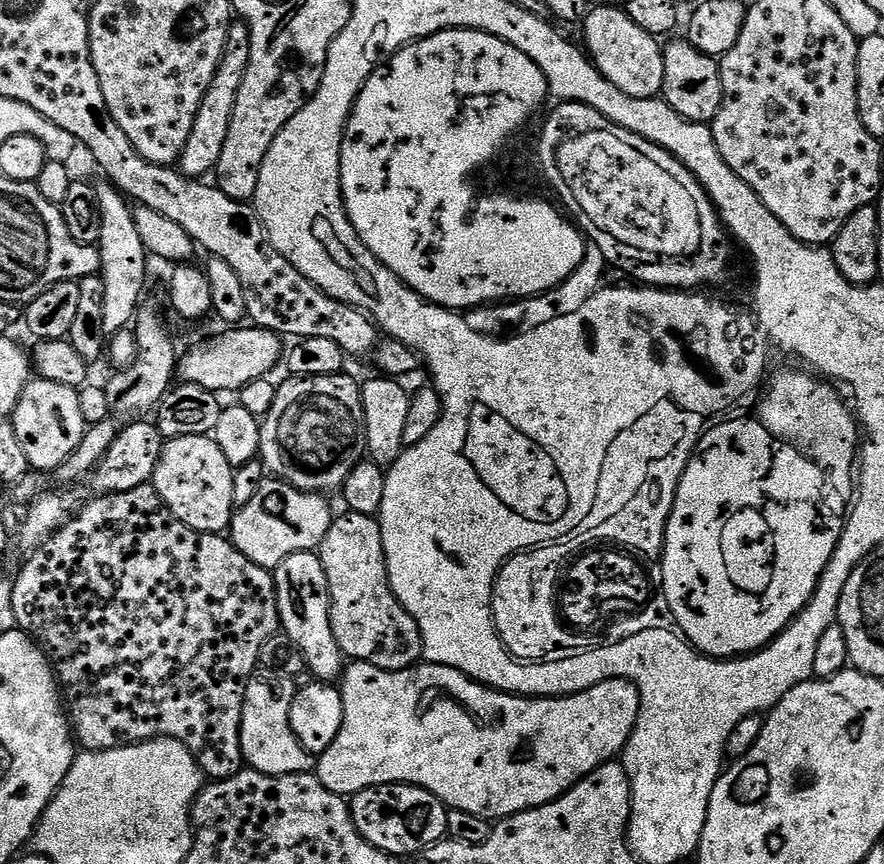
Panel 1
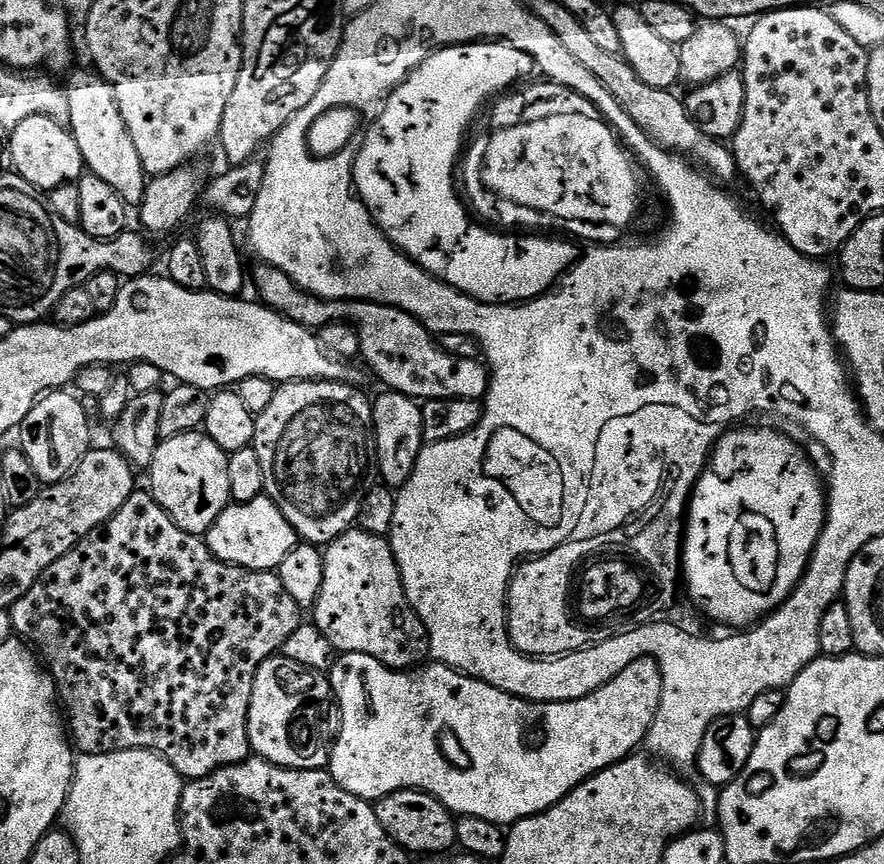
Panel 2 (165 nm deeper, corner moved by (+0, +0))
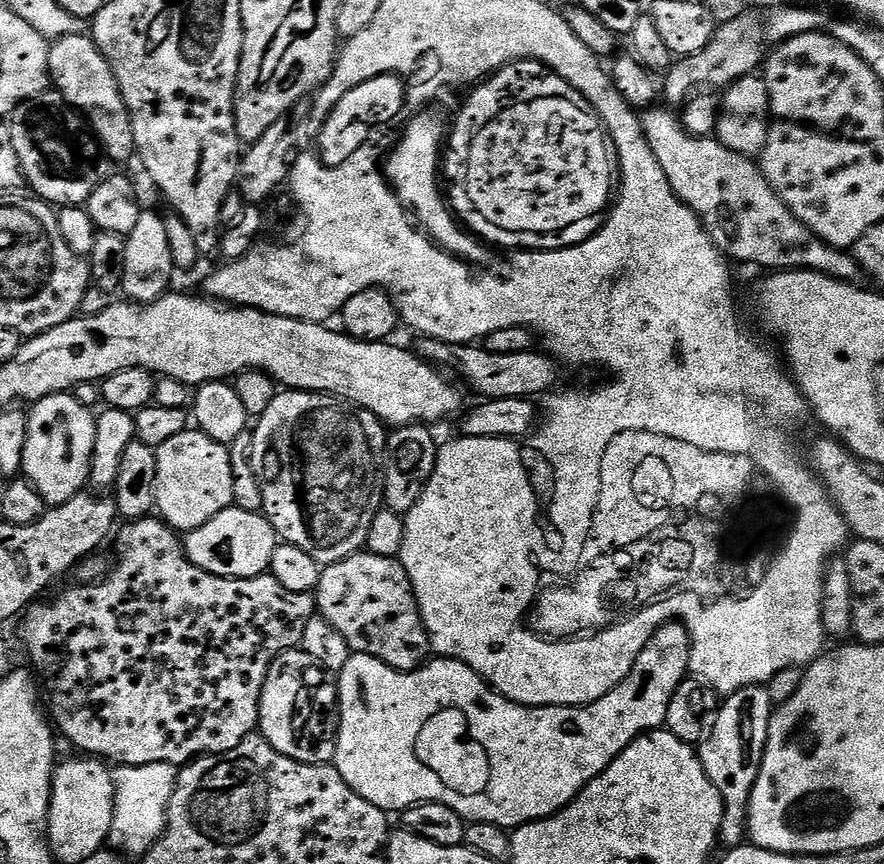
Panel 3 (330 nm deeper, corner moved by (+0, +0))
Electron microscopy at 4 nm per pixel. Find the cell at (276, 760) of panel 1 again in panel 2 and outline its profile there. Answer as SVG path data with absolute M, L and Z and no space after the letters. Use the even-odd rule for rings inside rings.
M283 654L272 656L258 670L250 698L248 741L259 759L280 768L324 770L330 764L330 744L324 741L326 713L333 699L331 679L323 672L306 670Z

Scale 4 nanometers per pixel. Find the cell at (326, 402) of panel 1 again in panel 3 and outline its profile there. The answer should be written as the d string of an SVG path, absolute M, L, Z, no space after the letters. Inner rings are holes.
M280 390L277 391L274 402L270 402L266 414L262 414L255 421L250 443L252 469L262 490L264 503L262 512L272 523L272 529L283 543L298 546L298 550L306 550L306 554L310 554L310 558L314 558L321 566L337 564L339 560L344 560L364 548L366 534L370 534L370 522L374 522L374 514L378 514L384 504L384 454L388 446L388 438L385 425L377 416L370 414L364 408L359 408L357 404L350 404L347 400L340 399L339 396L330 396L322 392Z

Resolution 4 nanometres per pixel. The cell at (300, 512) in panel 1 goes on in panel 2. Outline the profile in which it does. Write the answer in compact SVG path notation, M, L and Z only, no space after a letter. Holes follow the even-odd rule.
M263 495L254 498L254 502L229 503L214 526L210 526L206 533L206 543L209 550L222 562L255 572L270 572L279 569L286 554L296 548L298 537L282 510L278 510L275 502Z

